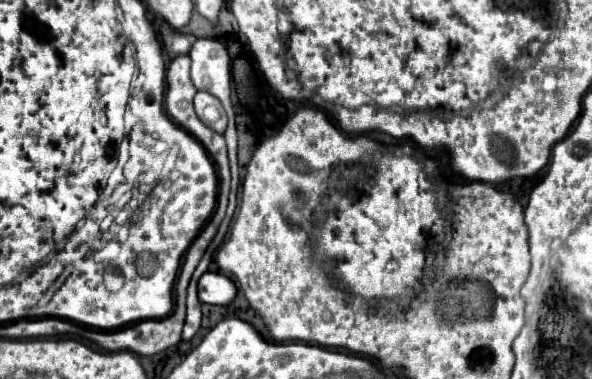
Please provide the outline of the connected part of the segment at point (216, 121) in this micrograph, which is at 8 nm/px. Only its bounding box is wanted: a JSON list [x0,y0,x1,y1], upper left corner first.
[194,91,228,133]

